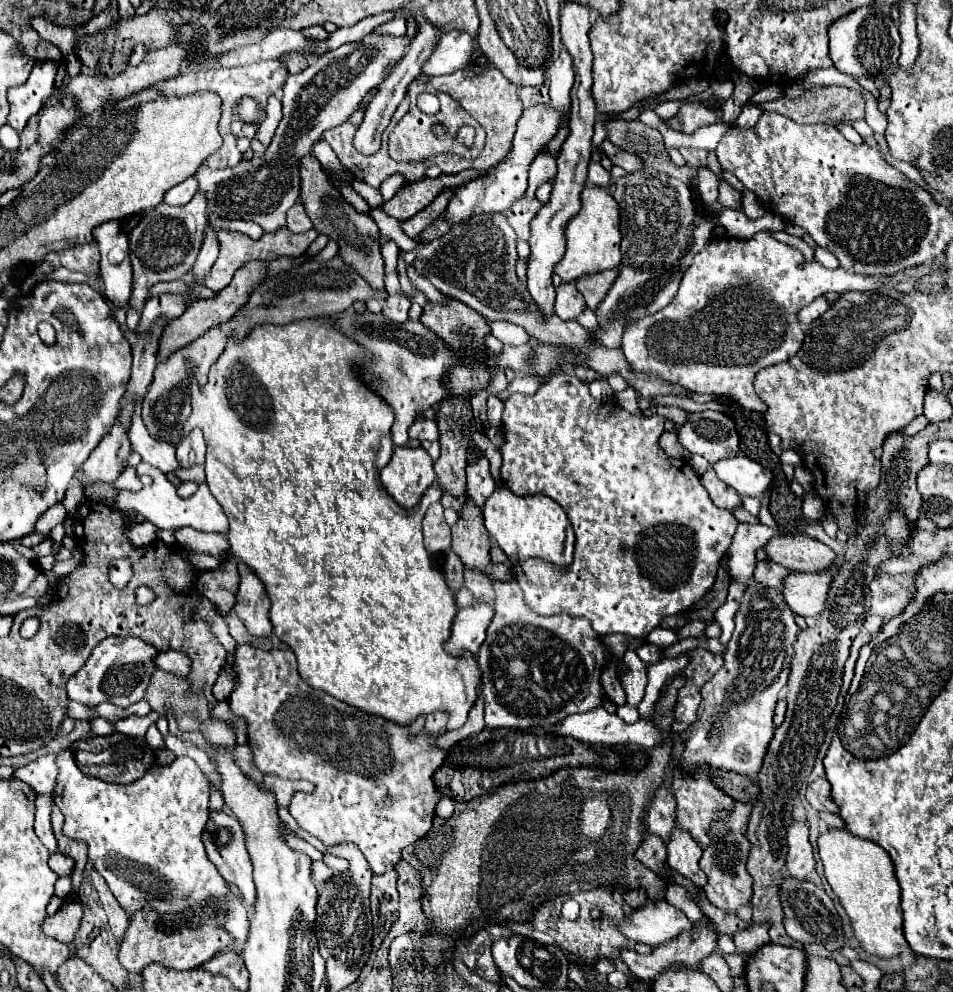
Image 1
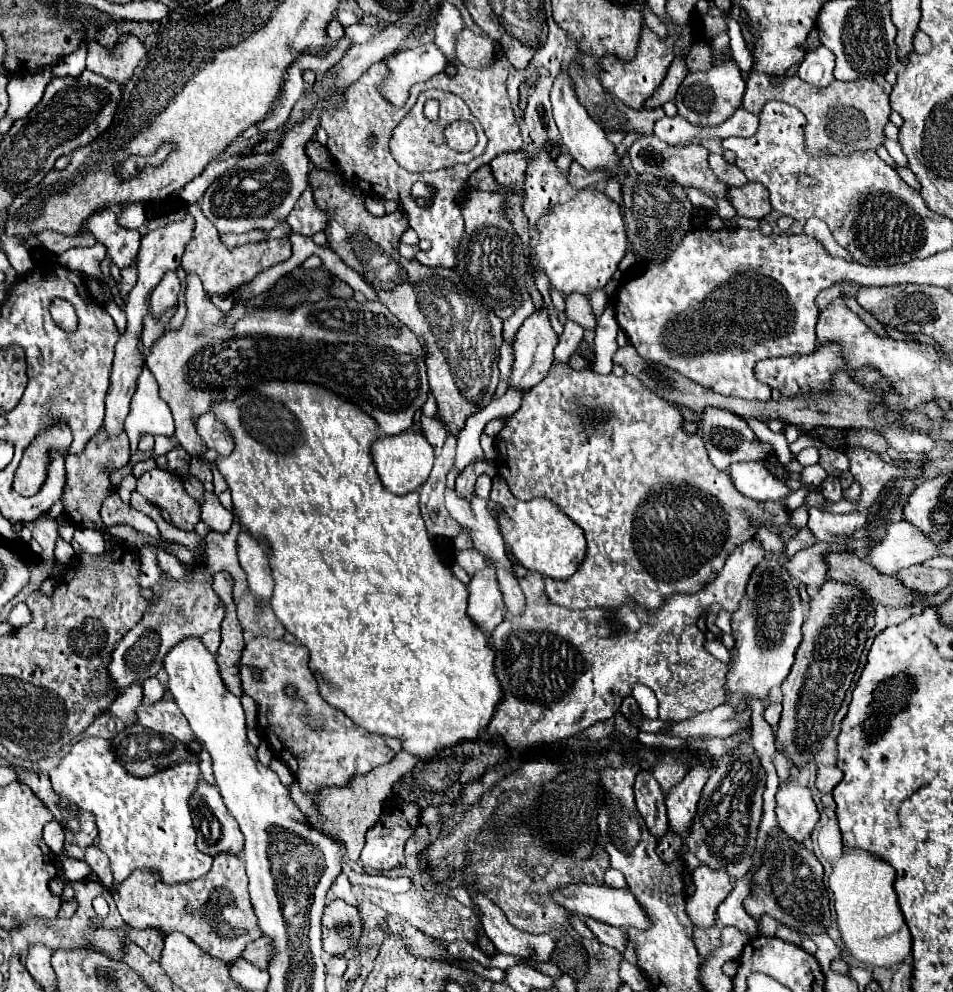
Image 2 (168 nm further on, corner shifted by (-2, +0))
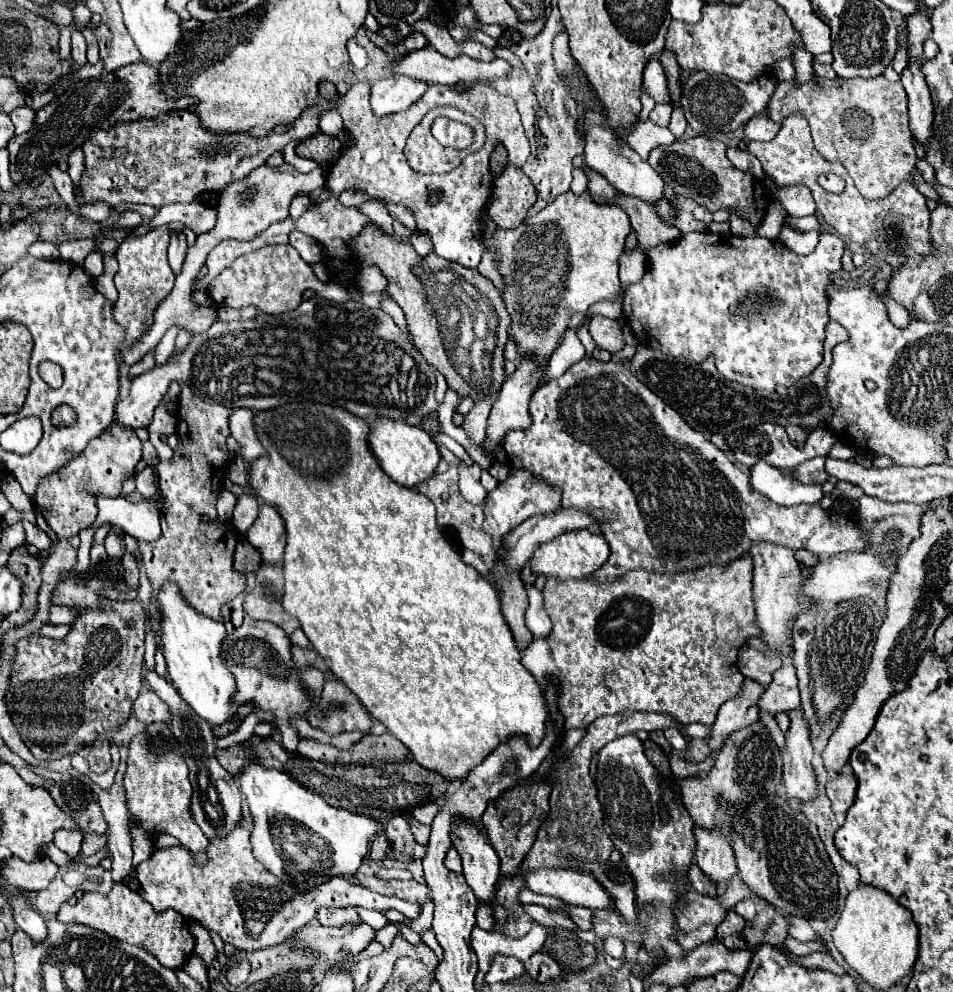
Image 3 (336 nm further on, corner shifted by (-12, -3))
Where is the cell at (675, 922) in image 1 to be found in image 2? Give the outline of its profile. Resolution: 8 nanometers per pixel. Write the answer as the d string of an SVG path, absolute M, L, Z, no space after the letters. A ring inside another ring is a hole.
M572 884L572 886L564 886L562 890L558 890L554 894L554 900L560 902L562 906L566 906L570 912L576 912L578 916L596 918L596 920L600 920L604 924L610 924L610 926L616 926L616 928L648 930L648 926L650 926L648 914L636 902L636 898L630 890L616 890L616 888L594 886L594 884L576 884L576 886Z

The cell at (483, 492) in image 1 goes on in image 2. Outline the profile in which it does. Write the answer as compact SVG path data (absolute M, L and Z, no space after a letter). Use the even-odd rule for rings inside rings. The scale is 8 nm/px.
M480 476L478 482L476 482L476 494L484 500L488 500L488 494L490 494L490 486L492 486L492 478L490 476Z

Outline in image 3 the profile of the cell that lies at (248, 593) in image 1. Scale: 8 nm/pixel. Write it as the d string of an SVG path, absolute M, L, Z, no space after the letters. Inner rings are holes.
M260 503L260 515L248 529L246 539L262 553L262 561L278 563L286 547L286 527L276 507Z

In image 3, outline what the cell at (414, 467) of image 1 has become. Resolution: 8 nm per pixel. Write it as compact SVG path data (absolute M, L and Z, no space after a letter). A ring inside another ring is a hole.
M376 417L370 433L368 433L368 443L372 453L376 455L380 467L400 485L404 487L414 487L434 475L434 469L440 461L438 449L434 439L420 427L412 427L406 421L390 421L388 417Z

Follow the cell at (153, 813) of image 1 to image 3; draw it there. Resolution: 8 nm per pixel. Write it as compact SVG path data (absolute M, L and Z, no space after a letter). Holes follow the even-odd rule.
M146 732L138 734L138 737L134 737L130 743L124 787L126 787L126 801L132 821L150 835L158 835L158 833L174 835L180 841L180 845L188 847L194 853L196 861L204 865L206 863L204 851L208 839L202 833L202 829L198 829L190 813L192 785L188 779L188 767L177 752L164 749L161 753L154 753L154 748L154 742Z

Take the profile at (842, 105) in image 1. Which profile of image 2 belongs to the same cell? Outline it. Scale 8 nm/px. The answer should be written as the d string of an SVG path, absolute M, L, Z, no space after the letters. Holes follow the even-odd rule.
M750 74L746 82L746 94L742 106L758 114L770 100L780 100L796 106L808 120L806 124L806 150L810 154L848 154L856 150L874 150L882 144L882 128L890 116L890 104L884 90L874 80L834 80L828 88L814 88L796 76L778 78L780 84L772 82L772 76Z

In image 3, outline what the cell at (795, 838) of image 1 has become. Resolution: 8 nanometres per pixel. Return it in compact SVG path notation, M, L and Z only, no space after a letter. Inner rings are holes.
M788 711L790 729L786 731L786 747L782 749L784 783L788 799L812 801L816 797L816 775L812 769L810 729L802 711Z

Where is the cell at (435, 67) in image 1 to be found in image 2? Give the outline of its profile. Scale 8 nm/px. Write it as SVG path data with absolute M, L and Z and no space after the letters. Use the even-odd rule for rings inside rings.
M428 42L396 52L388 60L384 60L384 64L390 68L390 76L382 84L382 94L394 106L404 106L408 90L416 82L426 82L434 74L444 72L448 66L448 58L434 42Z

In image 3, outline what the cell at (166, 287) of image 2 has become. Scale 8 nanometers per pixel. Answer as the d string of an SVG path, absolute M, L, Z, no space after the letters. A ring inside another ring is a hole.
M172 231L170 247L168 247L168 261L170 261L170 267L174 273L180 273L184 255L186 255L186 235L180 231Z

